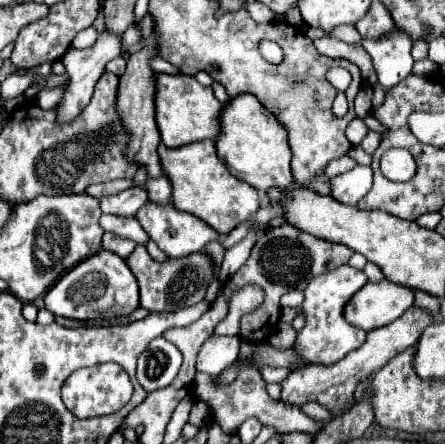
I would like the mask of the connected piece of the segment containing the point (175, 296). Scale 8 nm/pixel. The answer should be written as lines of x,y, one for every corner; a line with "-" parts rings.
137,245
135,251
127,259
129,269
137,277
139,293
141,293
141,307
147,311
179,311
185,305
195,305
205,299
207,285
213,279
213,267
207,255
193,253
181,259
167,259
165,263
157,263
149,257
147,249
143,245

